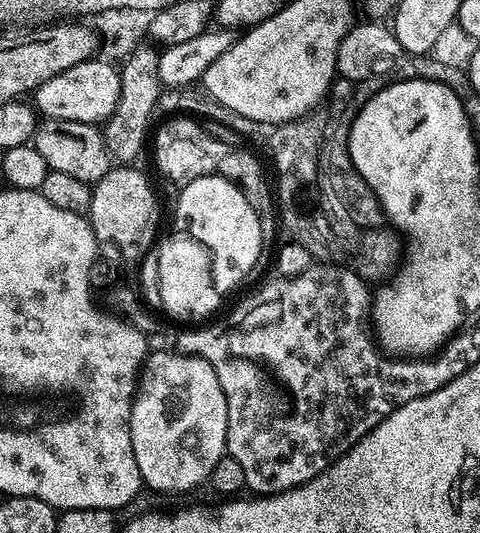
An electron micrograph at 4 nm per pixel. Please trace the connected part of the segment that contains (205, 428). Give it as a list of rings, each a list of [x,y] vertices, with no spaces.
[[[177,351],[153,352],[145,359],[142,371],[138,377],[138,387],[132,401],[132,413],[130,414],[130,442],[134,446],[134,458],[138,462],[140,479],[145,489],[153,488],[156,492],[188,492],[196,488],[200,483],[207,481],[212,475],[214,466],[226,454],[228,446],[228,407],[226,406],[226,394],[222,394],[222,386],[218,386],[218,374],[214,374],[214,366],[197,356],[183,356]]]

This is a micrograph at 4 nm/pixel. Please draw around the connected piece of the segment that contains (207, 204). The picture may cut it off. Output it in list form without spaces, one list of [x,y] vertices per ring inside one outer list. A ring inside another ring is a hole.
[[[219,174],[194,178],[189,184],[183,185],[179,192],[180,197],[176,200],[176,220],[180,224],[177,225],[182,226],[183,231],[208,248],[212,256],[212,276],[217,285],[221,289],[234,287],[259,262],[260,251],[263,250],[266,239],[264,225],[260,223],[248,194]]]

